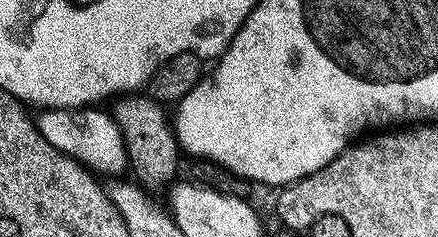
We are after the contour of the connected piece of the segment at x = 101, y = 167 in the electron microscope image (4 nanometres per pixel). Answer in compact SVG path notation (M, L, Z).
M103 107L43 109L40 114L37 117L39 130L45 139L49 139L49 143L53 143L53 147L57 147L57 151L66 153L99 175L123 175L128 172L129 162L123 135L108 110L106 113Z

